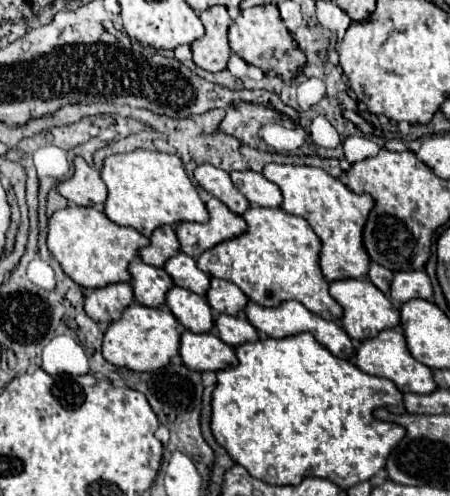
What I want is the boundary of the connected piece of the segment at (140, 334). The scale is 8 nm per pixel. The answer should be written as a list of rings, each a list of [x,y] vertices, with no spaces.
[[[131,304],[125,308],[117,322],[111,322],[103,338],[103,356],[115,366],[129,368],[133,372],[155,372],[165,368],[173,356],[179,354],[181,330],[177,318],[169,310]]]

